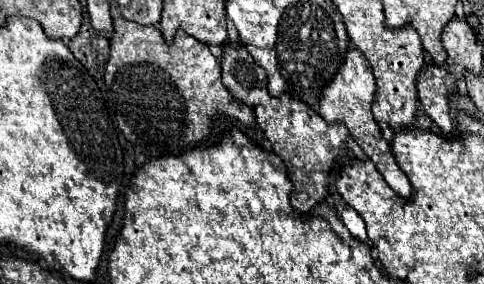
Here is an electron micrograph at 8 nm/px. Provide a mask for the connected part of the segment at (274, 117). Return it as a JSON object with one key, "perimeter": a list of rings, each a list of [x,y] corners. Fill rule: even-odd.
{"perimeter":[[[232,39],[222,47],[222,57],[220,57],[220,67],[222,67],[222,83],[224,87],[244,105],[248,105],[254,115],[256,115],[256,123],[260,125],[260,129],[264,131],[264,135],[268,137],[268,141],[272,143],[274,153],[284,161],[286,165],[286,173],[288,179],[292,179],[294,189],[290,191],[290,203],[292,207],[296,207],[302,213],[308,213],[316,203],[320,203],[326,193],[328,193],[328,173],[330,169],[336,165],[336,161],[348,153],[346,149],[346,139],[348,139],[348,129],[342,123],[326,123],[316,111],[312,111],[312,107],[308,107],[306,103],[298,103],[298,99],[292,99],[290,95],[280,95],[280,97],[272,97],[268,93],[268,79],[266,79],[266,71],[248,55],[246,47],[240,43],[232,43]]]}

